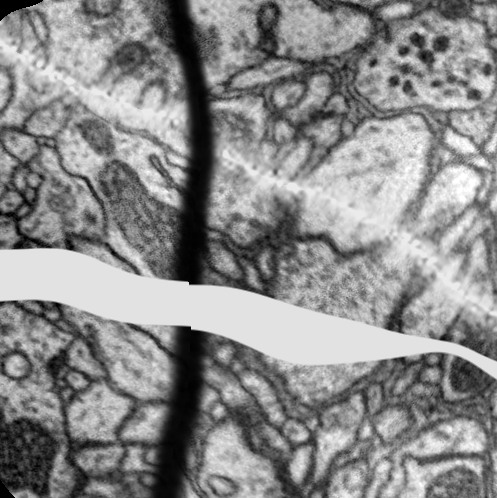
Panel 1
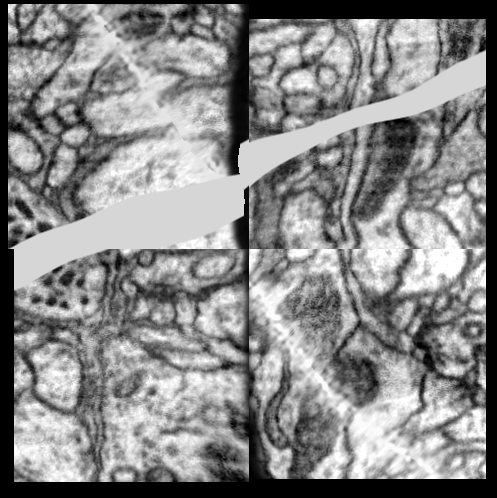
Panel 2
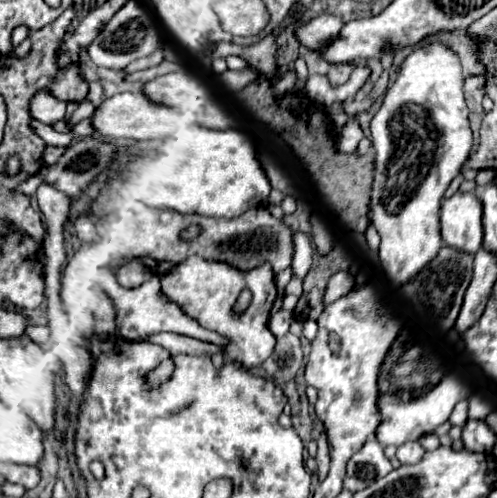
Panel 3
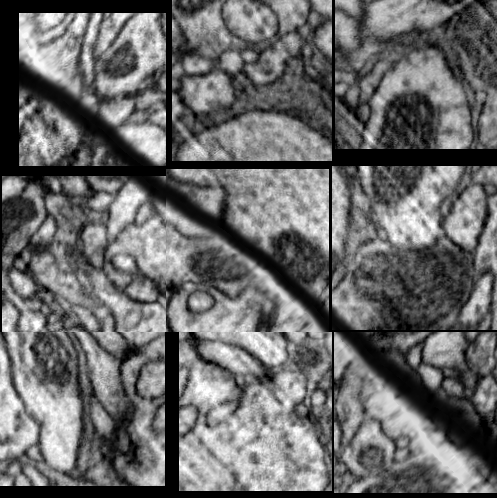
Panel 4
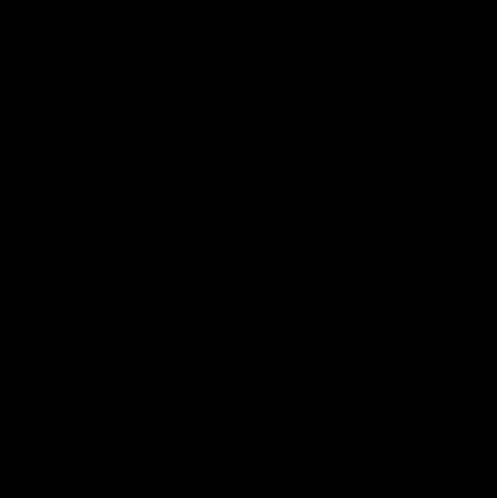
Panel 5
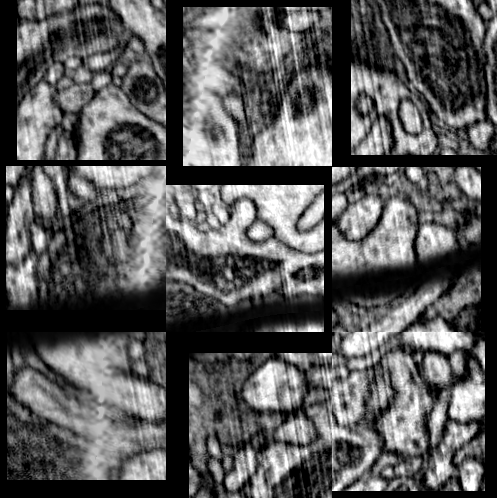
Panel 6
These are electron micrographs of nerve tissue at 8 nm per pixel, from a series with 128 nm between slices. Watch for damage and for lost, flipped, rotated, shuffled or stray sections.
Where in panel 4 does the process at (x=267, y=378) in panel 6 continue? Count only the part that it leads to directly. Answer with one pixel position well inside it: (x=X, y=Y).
(x=215, y=92)

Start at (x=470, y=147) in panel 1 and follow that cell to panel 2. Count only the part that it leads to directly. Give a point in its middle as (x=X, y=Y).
(x=66, y=159)

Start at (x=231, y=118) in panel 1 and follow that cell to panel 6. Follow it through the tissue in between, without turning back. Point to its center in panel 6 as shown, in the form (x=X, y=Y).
(x=302, y=159)

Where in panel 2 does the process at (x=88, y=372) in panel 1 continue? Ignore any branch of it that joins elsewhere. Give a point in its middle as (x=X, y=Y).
(x=400, y=318)

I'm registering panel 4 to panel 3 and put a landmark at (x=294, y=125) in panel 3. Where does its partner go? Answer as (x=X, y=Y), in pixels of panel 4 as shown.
(x=301, y=116)

